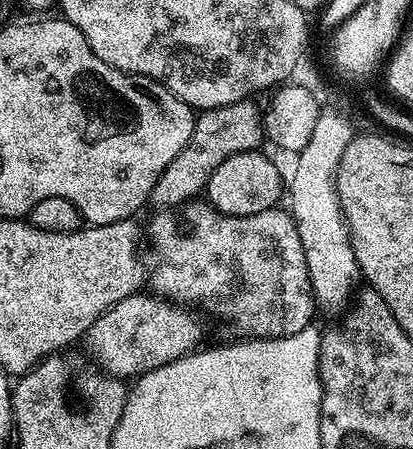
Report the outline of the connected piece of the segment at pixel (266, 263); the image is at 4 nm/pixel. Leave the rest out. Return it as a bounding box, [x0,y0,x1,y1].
[154,203,316,339]

